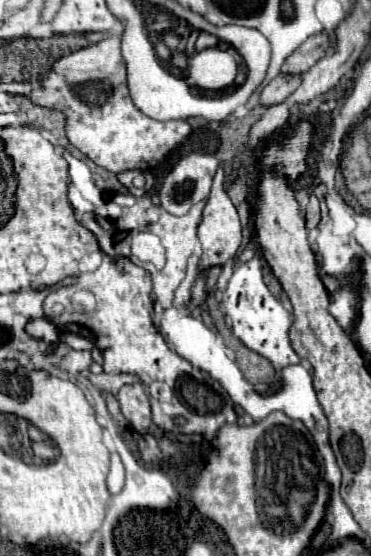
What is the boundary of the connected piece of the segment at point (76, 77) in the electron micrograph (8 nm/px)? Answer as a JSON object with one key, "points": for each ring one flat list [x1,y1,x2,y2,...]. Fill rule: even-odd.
{"points":[[104,38,98,44,68,54,52,66,50,74,32,86,32,102,66,114,66,134,74,148,94,164,120,174,126,170,150,170,188,134,188,122,158,122,144,116,130,100,126,66,120,54,120,38]]}

